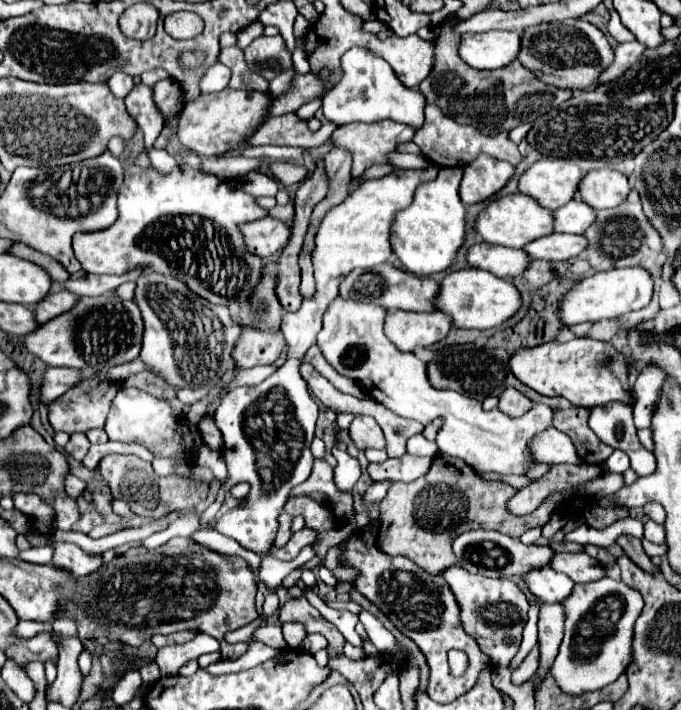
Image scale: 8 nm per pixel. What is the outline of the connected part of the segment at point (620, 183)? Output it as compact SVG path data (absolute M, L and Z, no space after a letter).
M591 170L587 172L577 188L577 198L589 204L593 210L615 208L629 192L629 180L617 170Z

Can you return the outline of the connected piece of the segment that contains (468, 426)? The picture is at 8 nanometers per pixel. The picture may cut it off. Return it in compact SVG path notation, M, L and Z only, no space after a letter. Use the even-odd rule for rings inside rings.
M335 298L323 314L323 328L317 334L317 346L325 360L343 376L361 382L383 406L403 418L413 418L429 424L435 418L443 420L436 436L441 454L465 460L477 472L495 472L501 476L525 474L533 464L529 442L551 426L551 408L533 404L521 418L509 418L499 410L483 410L481 402L467 398L453 390L435 390L427 382L425 362L417 356L401 352L383 332L385 310L375 304L357 304L351 300ZM383 396L383 398L381 398Z

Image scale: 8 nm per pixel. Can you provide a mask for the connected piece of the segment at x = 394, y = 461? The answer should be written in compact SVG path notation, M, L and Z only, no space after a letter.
M405 454L401 458L389 458L383 464L369 464L369 476L377 480L395 480L395 482L413 482L429 470L431 458L419 458Z

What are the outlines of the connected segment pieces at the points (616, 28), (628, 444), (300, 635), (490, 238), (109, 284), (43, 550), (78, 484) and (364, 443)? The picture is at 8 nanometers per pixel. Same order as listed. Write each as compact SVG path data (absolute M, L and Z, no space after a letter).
M611 10L611 20L609 20L609 34L617 40L617 42L633 42L635 36L621 24L617 10Z
M609 402L609 404L601 404L601 406L593 406L591 416L589 416L589 428L607 446L623 450L631 458L631 470L635 470L637 476L649 476L651 472L655 472L655 456L647 448L643 448L643 444L637 438L637 430L633 426L633 408L629 404Z
M287 622L283 624L283 638L291 648L299 648L299 644L303 642L303 638L307 636L305 626L299 622Z
M507 194L507 196L495 198L491 204L485 206L483 212L479 212L479 216L475 220L475 230L489 244L499 244L499 246L507 246L507 248L523 248L525 244L553 232L553 214L549 210L541 208L529 196Z
M133 268L127 274L121 276L97 276L97 274L85 274L81 278L73 278L69 282L57 284L53 282L53 290L57 288L65 288L69 292L75 292L77 296L99 296L99 294L107 294L111 290L115 290L117 286L121 286L123 282L135 282L139 276L143 274L143 268Z
M33 546L33 548L29 548L29 550L23 550L23 552L19 554L19 558L21 558L23 562L49 564L49 562L51 562L51 554L53 554L51 546Z
M67 474L67 478L65 478L65 490L67 490L67 494L69 494L71 498L81 496L83 488L85 488L85 482L83 482L83 480L79 480L79 478L73 476L73 474Z
M355 416L355 420L349 426L349 436L359 450L369 450L369 448L385 450L385 436L379 424L369 416Z

